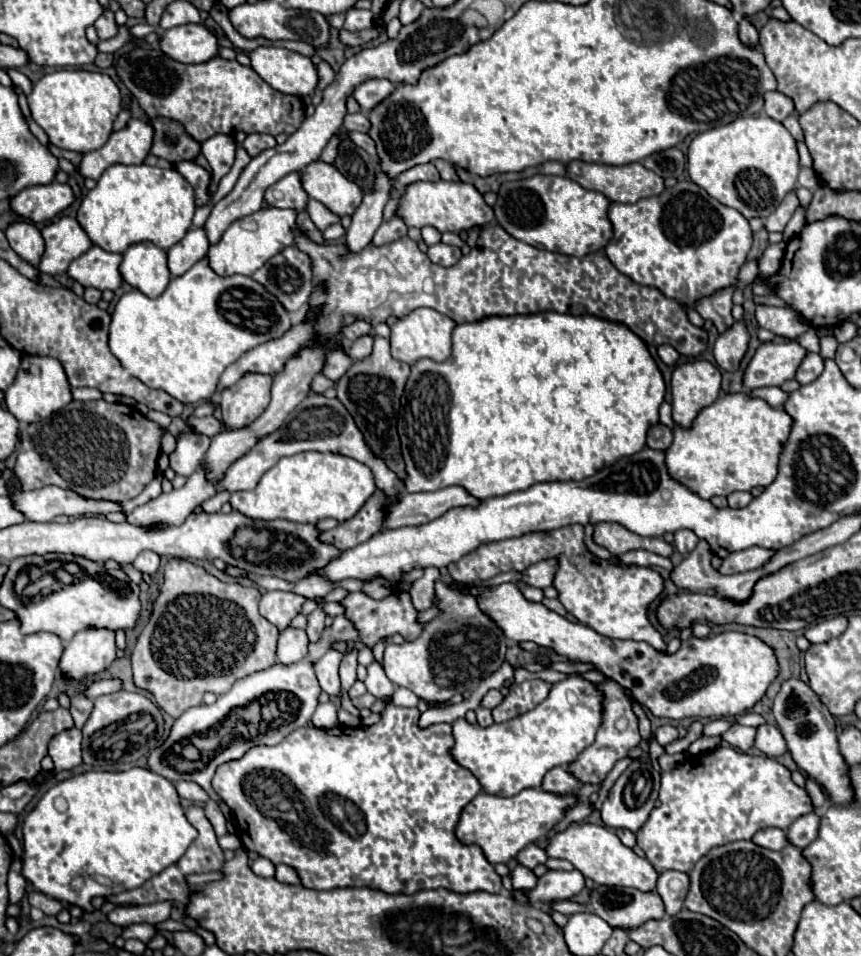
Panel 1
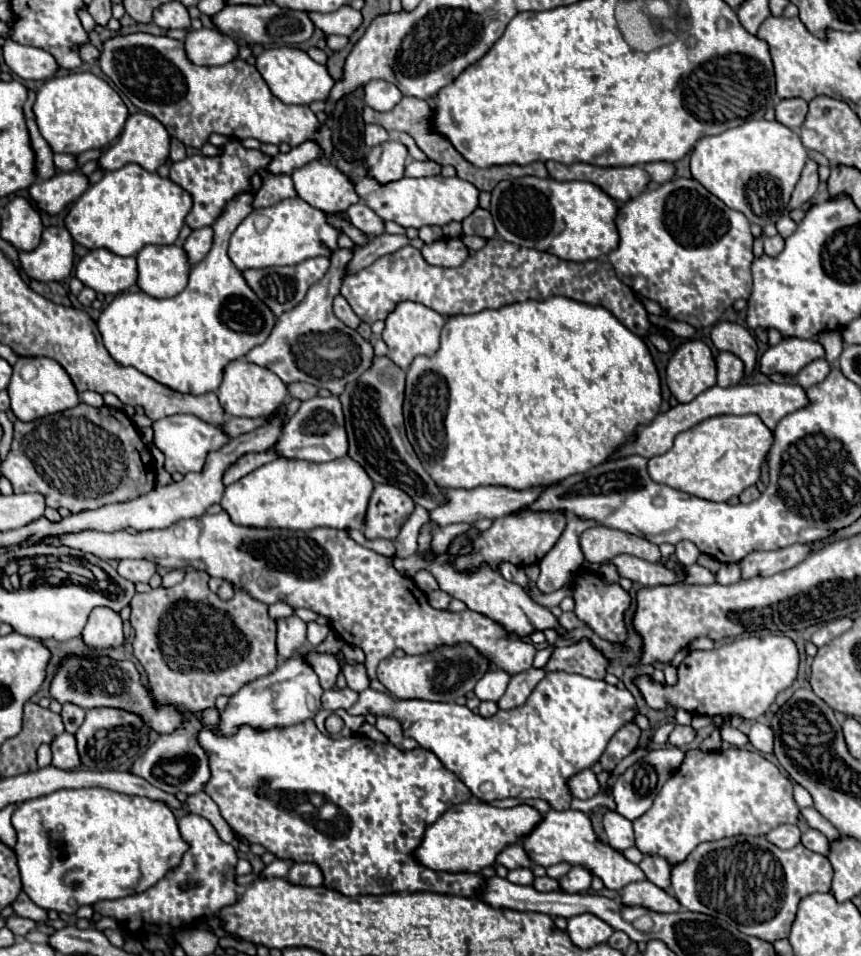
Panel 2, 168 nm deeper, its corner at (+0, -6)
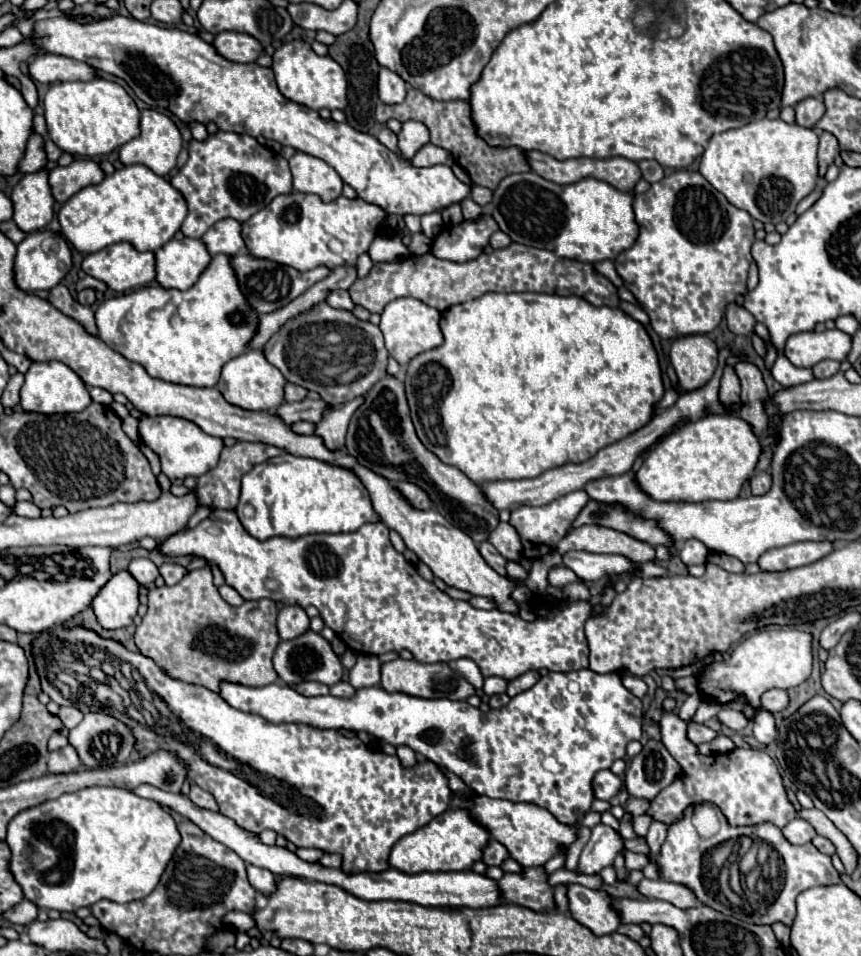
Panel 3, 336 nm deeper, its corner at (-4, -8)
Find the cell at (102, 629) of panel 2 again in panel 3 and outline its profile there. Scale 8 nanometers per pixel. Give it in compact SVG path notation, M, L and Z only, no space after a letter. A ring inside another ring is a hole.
M127 569L113 573L95 595L93 609L105 629L131 625L139 609L139 583Z

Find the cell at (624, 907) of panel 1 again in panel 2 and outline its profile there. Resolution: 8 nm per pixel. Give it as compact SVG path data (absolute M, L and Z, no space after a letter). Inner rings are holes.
M647 879L641 883L629 883L629 887L621 889L621 905L623 907L645 907L655 913L675 913L681 909L677 899L671 893L661 891L657 885Z

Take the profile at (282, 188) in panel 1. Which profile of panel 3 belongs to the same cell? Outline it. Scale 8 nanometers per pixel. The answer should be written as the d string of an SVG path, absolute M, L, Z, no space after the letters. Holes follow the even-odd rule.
M217 131L207 135L205 141L191 139L187 143L187 151L189 159L185 167L171 179L171 185L187 201L189 211L181 225L181 231L187 237L201 239L211 225L225 217L233 217L243 223L269 205L273 197L293 191L289 163L251 135Z

